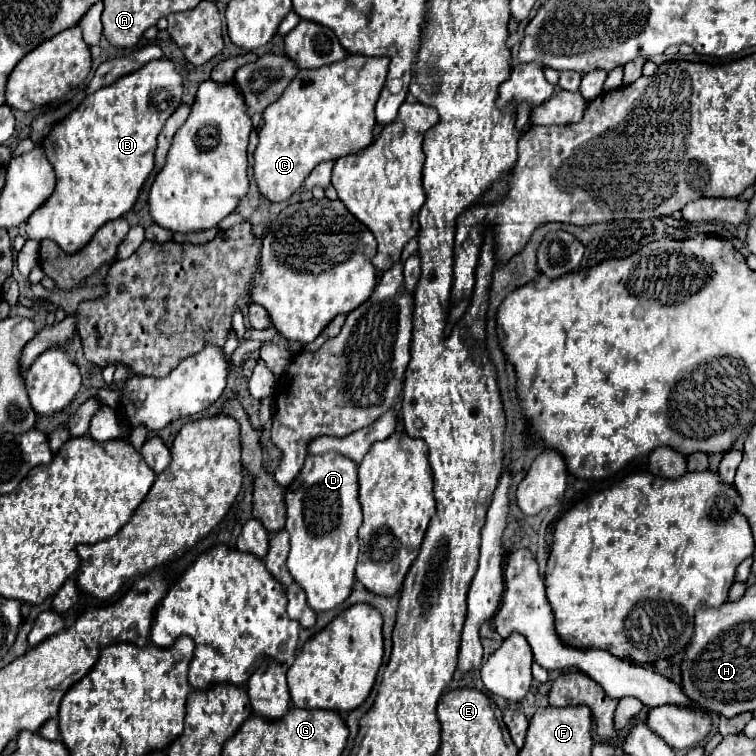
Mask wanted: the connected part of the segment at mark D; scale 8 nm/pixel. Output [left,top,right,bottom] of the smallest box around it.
[286,452,362,612]

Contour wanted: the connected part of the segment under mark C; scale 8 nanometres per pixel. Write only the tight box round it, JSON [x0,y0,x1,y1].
[254,56,390,202]

